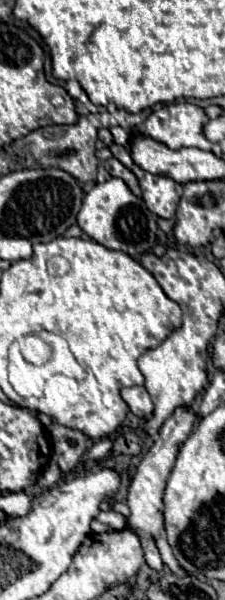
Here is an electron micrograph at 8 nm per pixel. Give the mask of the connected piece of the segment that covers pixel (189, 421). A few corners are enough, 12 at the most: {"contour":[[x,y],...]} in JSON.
{"contour":[[175,410],[137,466],[127,506],[149,568],[163,572],[163,490],[193,430]]}

